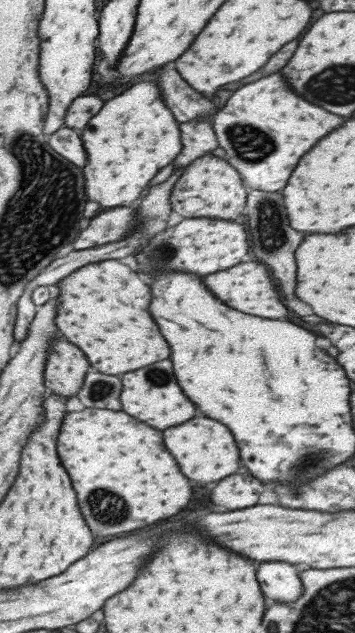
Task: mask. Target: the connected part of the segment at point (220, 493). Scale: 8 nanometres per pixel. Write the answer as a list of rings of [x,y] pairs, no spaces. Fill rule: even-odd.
[[[234,473],[216,483],[216,487],[210,491],[210,503],[216,507],[224,507],[228,511],[244,509],[256,505],[260,493],[262,485],[252,475]]]

